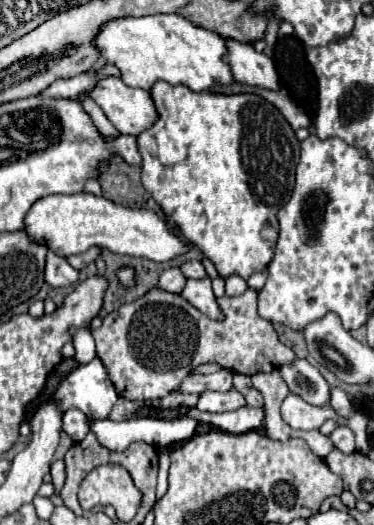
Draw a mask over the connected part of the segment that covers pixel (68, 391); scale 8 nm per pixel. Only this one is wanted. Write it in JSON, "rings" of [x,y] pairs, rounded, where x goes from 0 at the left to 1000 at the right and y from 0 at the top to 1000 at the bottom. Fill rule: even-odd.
{"rings":[[[265,682],[206,697],[152,739],[147,758],[163,781],[211,777],[238,800],[275,800],[313,766],[313,747],[286,720]]]}

